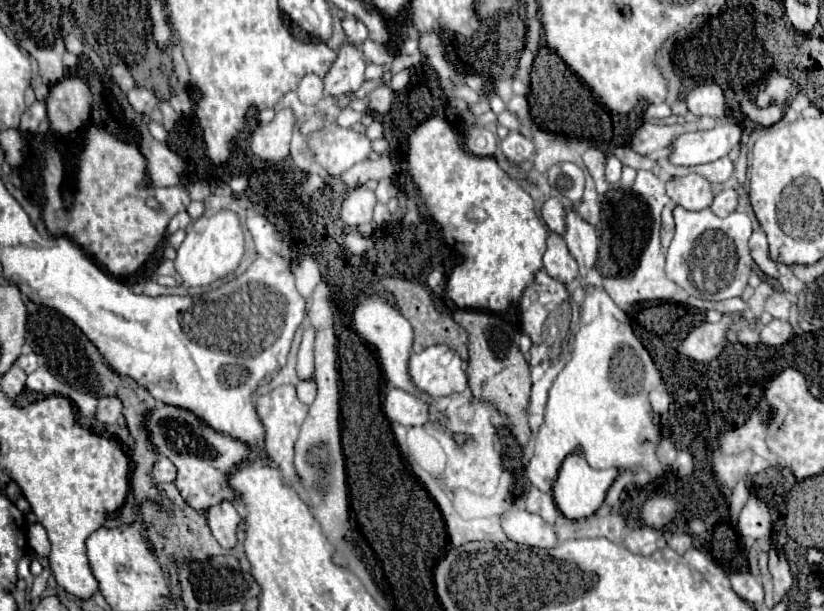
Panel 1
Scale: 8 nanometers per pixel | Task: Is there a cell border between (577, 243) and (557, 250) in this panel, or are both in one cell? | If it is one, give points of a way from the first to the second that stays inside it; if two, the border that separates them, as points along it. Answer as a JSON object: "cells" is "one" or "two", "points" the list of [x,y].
{"cells":"two","points":[[563,236],[570,254],[576,259],[579,273]]}

